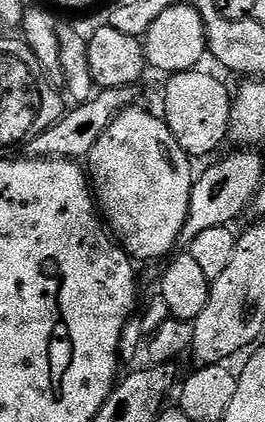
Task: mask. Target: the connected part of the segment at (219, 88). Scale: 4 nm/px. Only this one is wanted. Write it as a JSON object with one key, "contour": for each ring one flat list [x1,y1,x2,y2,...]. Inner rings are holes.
{"contour":[[204,69,188,70,172,75,165,86,165,112,163,119,179,142,183,152,193,160,216,155,229,138,229,121,233,111,231,90,213,74,204,74]]}

